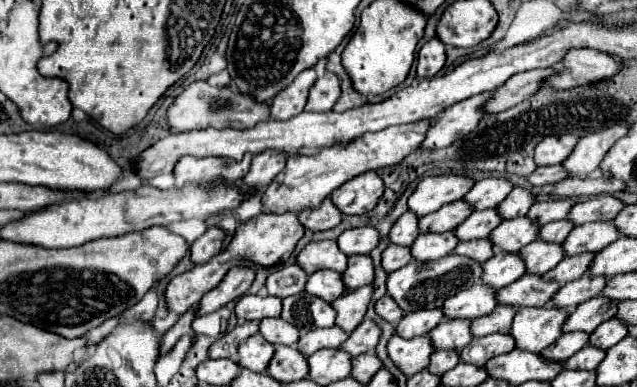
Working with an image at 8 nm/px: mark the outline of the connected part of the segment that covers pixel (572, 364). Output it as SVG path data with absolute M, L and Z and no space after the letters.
M585 345L581 351L577 351L575 355L571 355L565 361L565 367L567 369L597 369L603 359L605 359L605 351L603 349Z

